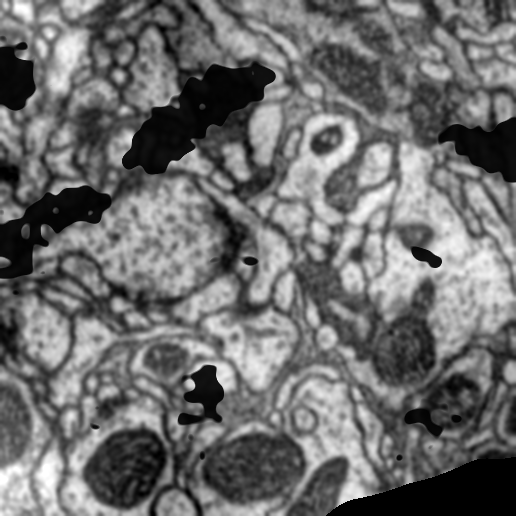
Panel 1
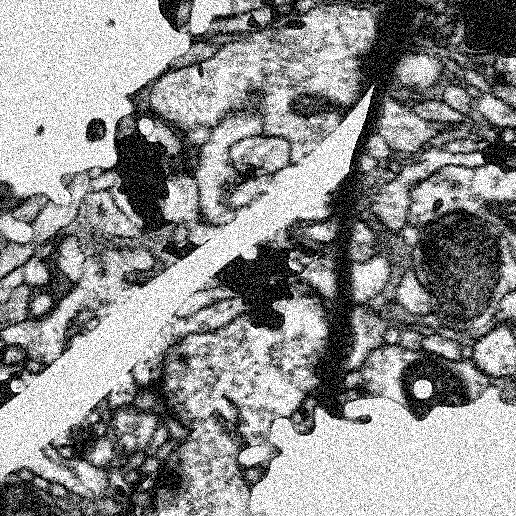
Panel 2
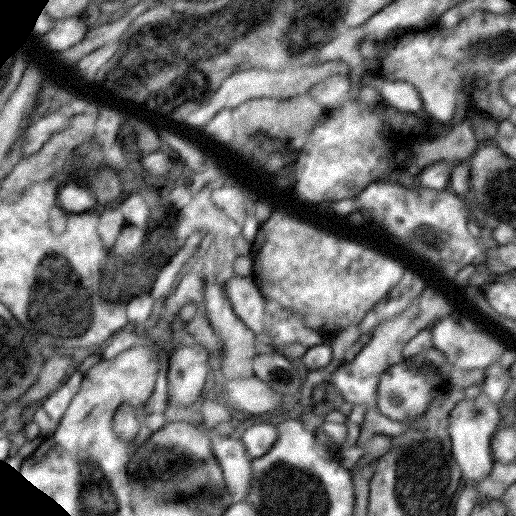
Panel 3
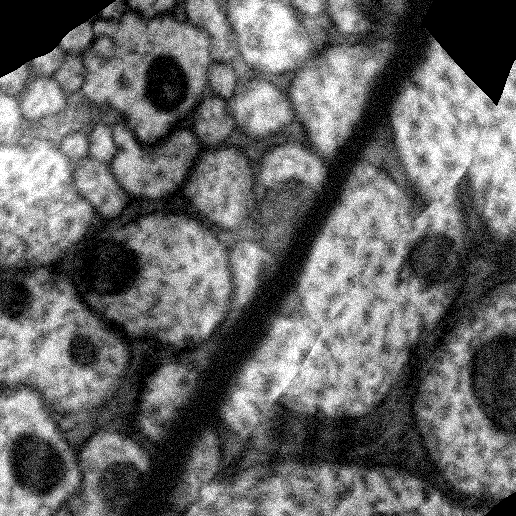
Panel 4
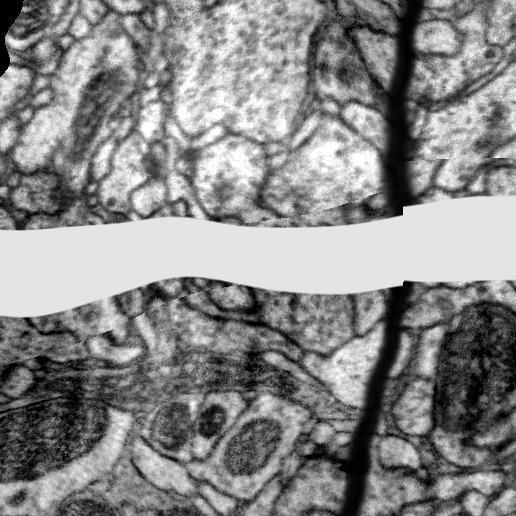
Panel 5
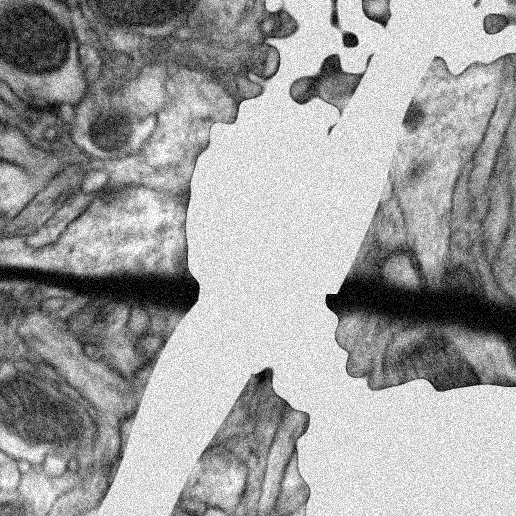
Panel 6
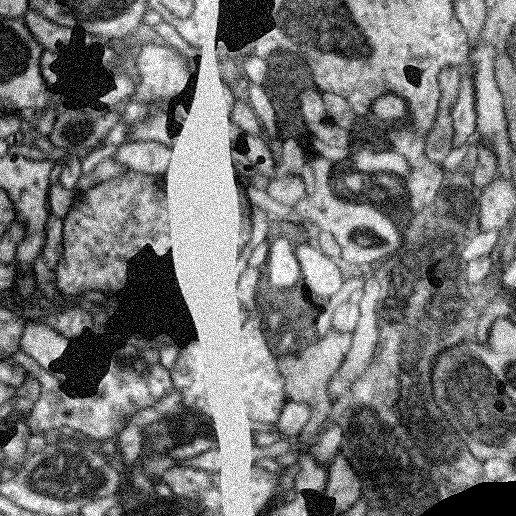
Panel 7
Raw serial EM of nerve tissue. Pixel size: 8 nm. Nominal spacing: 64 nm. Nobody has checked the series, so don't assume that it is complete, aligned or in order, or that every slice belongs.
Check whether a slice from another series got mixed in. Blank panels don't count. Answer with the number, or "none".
4

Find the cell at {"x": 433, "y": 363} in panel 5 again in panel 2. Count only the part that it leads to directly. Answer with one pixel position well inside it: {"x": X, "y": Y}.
{"x": 414, "y": 297}

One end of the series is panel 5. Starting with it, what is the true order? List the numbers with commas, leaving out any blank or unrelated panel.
5, 2, 6, 1, 7, 3

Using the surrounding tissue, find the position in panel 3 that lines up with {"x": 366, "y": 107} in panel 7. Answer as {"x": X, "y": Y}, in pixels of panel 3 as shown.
{"x": 90, "y": 212}

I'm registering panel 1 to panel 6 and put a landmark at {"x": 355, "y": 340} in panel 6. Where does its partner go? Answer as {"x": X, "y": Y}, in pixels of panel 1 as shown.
{"x": 269, "y": 37}

